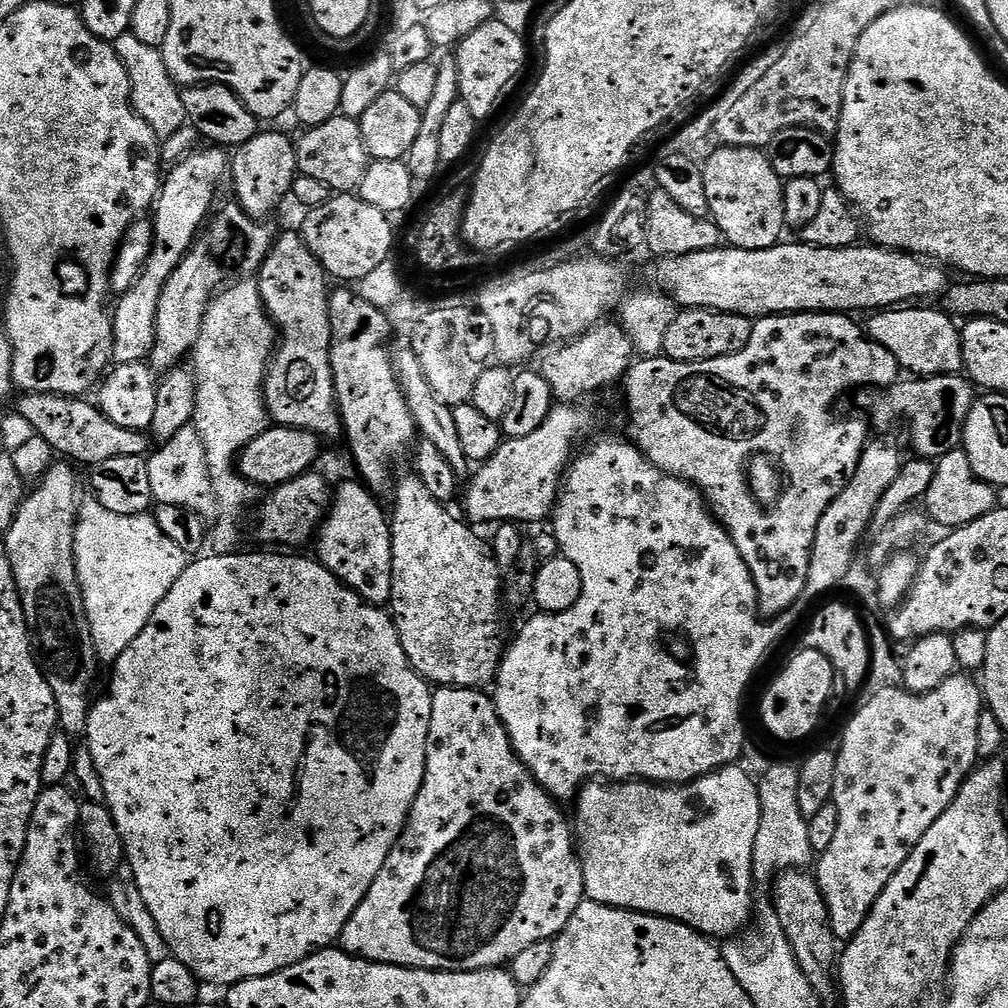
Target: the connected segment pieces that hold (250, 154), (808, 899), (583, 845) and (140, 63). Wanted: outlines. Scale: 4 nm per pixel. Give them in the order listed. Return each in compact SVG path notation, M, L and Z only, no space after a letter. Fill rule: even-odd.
M259 131L250 141L237 147L230 160L230 180L234 182L237 204L251 217L267 219L291 193L298 171L295 141L280 132Z
M785 869L775 877L772 886L774 886L772 905L776 909L776 916L783 926L791 949L794 950L799 968L806 975L821 1003L828 1005L835 999L837 1001L835 968L838 962L838 941L829 922L829 910L824 895L817 886L815 877L811 873L804 873L804 870Z
M740 766L718 768L715 772L707 772L705 776L680 782L675 786L661 786L656 782L588 782L581 787L575 797L575 804L574 840L578 845L578 855L584 875L584 895L587 899L599 904L608 904L612 908L627 908L629 912L646 912L650 916L667 916L670 920L678 920L681 924L688 924L709 938L717 938L716 936L732 938L740 934L744 927L746 927L745 929L749 927L754 916L754 904L752 908L752 884L754 885L752 855L760 825L760 790L757 781L751 780L740 769Z
M130 32L120 35L114 47L130 78L132 108L154 130L157 137L166 140L162 148L163 159L175 162L187 156L201 143L202 137L195 126L187 121L181 89L169 74L163 53L138 41Z

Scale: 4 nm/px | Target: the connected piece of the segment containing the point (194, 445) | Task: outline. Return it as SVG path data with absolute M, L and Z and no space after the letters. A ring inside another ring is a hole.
M193 425L183 427L174 438L159 445L147 461L150 490L157 503L194 509L205 518L210 516L210 512L219 509L219 501L209 474L205 444L201 440L200 432Z

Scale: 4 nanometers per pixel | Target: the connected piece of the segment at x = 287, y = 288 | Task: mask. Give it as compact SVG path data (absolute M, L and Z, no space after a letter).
M299 231L277 235L270 254L258 269L260 297L264 309L272 317L280 333L278 347L268 365L268 374L264 378L264 403L268 405L269 417L277 425L285 428L301 428L313 432L316 436L340 436L342 421L336 400L336 383L332 377L332 327L330 326L329 277L324 267L314 258L314 254L306 246L303 235Z

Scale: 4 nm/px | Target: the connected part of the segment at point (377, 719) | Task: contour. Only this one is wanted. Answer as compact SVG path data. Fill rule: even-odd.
M237 550L237 551L235 551L235 552L230 552L230 553L228 553L228 555L227 555L227 556L217 556L217 555L215 555L215 554L207 554L207 555L208 555L208 556L204 556L204 557L202 557L202 558L201 558L201 560L196 560L196 559L193 559L193 560L192 560L192 561L191 561L191 563L189 563L189 565L188 565L188 567L187 567L187 568L185 568L185 570L184 570L184 573L183 573L183 574L181 574L181 576L180 576L180 577L179 577L179 578L178 578L178 582L174 582L174 586L173 586L173 587L172 587L172 589L171 589L171 590L170 590L170 594L166 594L166 598L162 598L162 602L158 602L158 606L157 606L157 607L156 607L156 609L155 609L155 610L154 610L154 614L153 614L153 615L152 615L152 617L151 617L151 618L150 618L150 622L146 622L146 626L145 626L145 627L144 627L144 629L143 629L143 630L142 630L142 634L138 634L138 638L134 638L134 642L130 642L130 646L129 646L129 647L128 647L128 648L127 648L127 650L125 650L125 652L124 652L124 653L123 653L123 654L122 654L122 655L120 655L120 657L119 657L119 658L118 658L118 659L116 659L116 660L115 660L115 662L114 662L114 667L113 667L113 668L116 668L116 669L114 669L114 670L113 670L113 672L112 672L112 685L110 685L110 686L109 686L109 688L108 688L108 696L104 696L104 697L102 697L102 698L101 698L101 700L100 700L100 701L98 701L98 702L97 702L97 704L96 704L96 701L95 701L95 703L93 703L93 704L92 704L92 705L91 705L91 707L89 707L89 709L88 709L88 711L87 711L87 713L86 713L86 725L87 725L87 733L86 733L86 740L88 740L88 741L86 741L86 747L87 747L87 748L88 748L88 750L89 750L89 752L90 752L90 754L92 754L92 755L93 755L93 760L94 760L94 766L96 766L96 767L97 767L97 772L98 772L98 774L99 774L99 775L100 775L100 776L101 776L101 782L102 782L102 787L103 787L103 789L104 789L104 790L105 790L105 798L104 798L104 801L103 801L103 803L105 803L105 804L107 804L107 805L108 805L108 808L109 808L109 810L110 810L110 811L112 811L112 817L113 817L113 818L114 818L114 822L115 822L115 823L116 823L116 825L117 825L117 826L118 826L118 834L119 834L119 835L120 835L120 837L121 837L121 838L122 838L122 842L123 842L123 843L124 843L124 855L125 855L125 857L126 857L126 864L127 864L127 867L129 867L129 866L130 866L130 867L132 867L132 876L133 876L133 878L134 878L134 879L136 879L136 888L137 888L137 890L138 890L138 891L140 891L140 900L141 900L141 902L142 902L142 903L144 903L144 908L145 908L145 910L146 910L146 911L148 911L148 916L149 916L149 918L150 918L150 919L152 919L152 920L153 920L153 922L154 922L154 923L156 923L156 928L157 928L157 930L158 930L158 931L160 931L160 936L161 936L161 938L162 938L162 939L164 939L164 940L165 940L165 942L166 942L166 943L168 943L168 949L167 949L167 951L168 951L168 952L169 952L169 953L171 953L171 955L173 955L173 956L175 956L175 957L176 957L176 959L177 959L177 960L181 960L181 961L182 961L182 962L186 962L186 966L190 966L190 970L191 970L191 971L192 971L192 973L194 973L194 975L196 975L196 979L197 979L197 980L199 980L199 981L201 981L201 982L203 982L203 983L204 983L204 984L205 984L205 985L208 985L208 984L224 984L224 985L223 985L223 986L231 986L231 985L233 985L233 984L237 984L237 983L238 983L238 982L242 982L242 981L243 981L243 980L249 980L249 979L250 979L250 978L262 978L262 977L263 977L263 976L269 976L269 975L270 975L270 974L274 974L274 973L275 973L275 972L281 972L281 971L282 971L282 969L284 969L284 968L289 968L289 967L290 967L290 966L294 966L294 965L295 965L295 964L297 964L297 963L298 963L298 961L300 961L300 960L304 960L304 959L305 959L305 958L306 958L306 957L307 957L307 956L309 956L309 954L311 954L311 953L312 953L312 952L314 952L314 951L317 951L317 950L319 950L319 949L322 949L322 948L326 948L326 947L329 947L329 946L332 946L332 945L335 945L335 944L336 944L336 943L337 943L337 941L339 941L339 938L340 938L340 935L341 935L341 934L342 934L342 930L343 930L343 929L344 929L344 927L345 927L345 926L346 926L346 922L347 922L347 921L348 921L348 919L349 919L349 918L350 918L350 914L354 914L354 910L358 910L358 906L359 906L359 905L360 905L360 903L361 903L361 902L362 902L362 898L366 898L366 890L370 890L370 886L374 886L374 878L378 878L378 874L379 874L379 873L380 873L380 872L381 872L381 871L382 871L382 869L384 869L384 863L385 863L385 862L386 862L386 858L387 858L387 857L388 857L388 855L389 855L389 854L390 854L390 850L391 850L391 849L392 849L392 848L393 848L393 847L394 847L394 845L395 845L395 844L396 844L396 840L397 840L397 838L399 838L399 837L400 837L400 832L401 832L401 830L403 830L403 829L404 829L404 823L405 823L405 822L407 822L407 821L408 821L408 811L410 811L410 809L412 809L412 803L413 803L413 802L414 802L414 798L418 798L418 790L419 790L419 789L420 789L420 787L421 787L421 786L422 786L422 782L423 782L423 781L424 781L424 775L425 775L425 774L426 774L426 742L427 742L427 741L428 741L428 735L429 735L429 734L430 734L430 710L431 710L431 709L432 709L432 693L433 693L433 689L432 689L432 688L431 688L431 687L430 687L430 685L429 685L429 683L428 683L428 681L427 681L427 680L425 680L425 679L424 679L424 677L423 677L423 676L420 676L420 675L419 675L419 674L417 674L417 672L416 672L416 671L414 671L414 670L413 670L413 668L412 668L412 664L411 664L411 663L410 663L410 661L408 661L408 655L407 655L407 654L406 654L406 650L402 650L402 642L401 642L401 641L400 641L400 635L399 635L399 634L398 634L398 630L397 630L397 629L396 629L396 624L395 624L395 623L394 623L394 621L392 621L392 618L391 618L391 615L389 615L389 613L388 613L388 612L387 612L387 611L385 611L385 609L384 609L384 608L383 608L383 607L380 607L380 606L377 606L377 605L375 605L375 604L370 604L370 603L368 603L368 601L366 601L366 600L363 600L363 598L362 598L362 597L360 597L360 596L359 596L359 595L358 595L358 594L357 594L357 592L355 592L355 590L354 590L354 589L352 589L352 588L348 588L348 587L347 587L347 586L345 586L345 584L344 584L344 583L343 583L343 582L342 582L342 581L340 581L340 579L339 579L339 578L337 578L337 577L336 577L336 576L335 576L335 574L334 574L334 573L333 573L333 572L331 572L331 570L330 570L330 569L328 569L328 568L326 568L326 567L324 567L324 565L323 565L323 564L321 564L321 563L320 563L320 561L319 561L319 559L316 559L316 558L311 558L311 559L312 559L312 560L307 560L307 558L306 558L306 557L304 557L304 556L279 556L279 554L278 554L278 553L276 553L276 552L279 552L279 551L276 551L276 550L260 550L260 551L264 551L264 552L244 552L244 551L245 551L245 550Z

